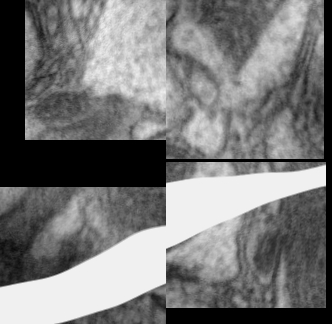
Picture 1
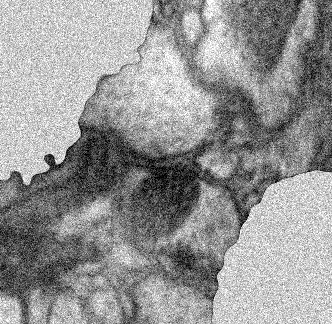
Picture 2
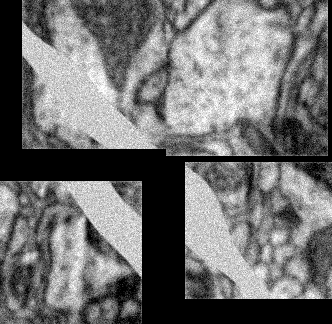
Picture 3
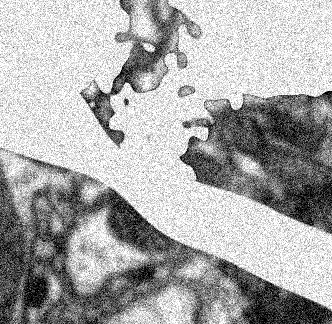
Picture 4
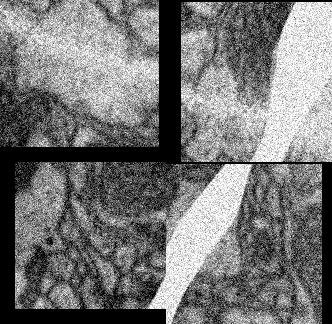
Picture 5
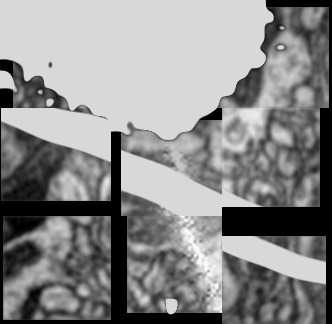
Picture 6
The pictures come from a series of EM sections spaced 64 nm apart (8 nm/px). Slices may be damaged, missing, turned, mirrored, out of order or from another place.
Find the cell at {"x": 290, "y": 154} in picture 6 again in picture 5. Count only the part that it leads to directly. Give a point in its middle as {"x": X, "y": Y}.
{"x": 272, "y": 198}

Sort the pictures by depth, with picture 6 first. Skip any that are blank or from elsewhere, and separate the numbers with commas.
6, 5, 3, 1, 2, 4

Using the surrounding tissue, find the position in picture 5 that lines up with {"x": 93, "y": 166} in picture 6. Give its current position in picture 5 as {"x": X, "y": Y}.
{"x": 65, "y": 123}

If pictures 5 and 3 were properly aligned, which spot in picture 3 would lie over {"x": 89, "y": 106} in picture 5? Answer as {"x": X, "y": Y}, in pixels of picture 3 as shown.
{"x": 213, "y": 127}

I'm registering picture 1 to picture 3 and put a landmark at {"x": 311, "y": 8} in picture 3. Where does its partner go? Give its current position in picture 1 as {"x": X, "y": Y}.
{"x": 70, "y": 33}

